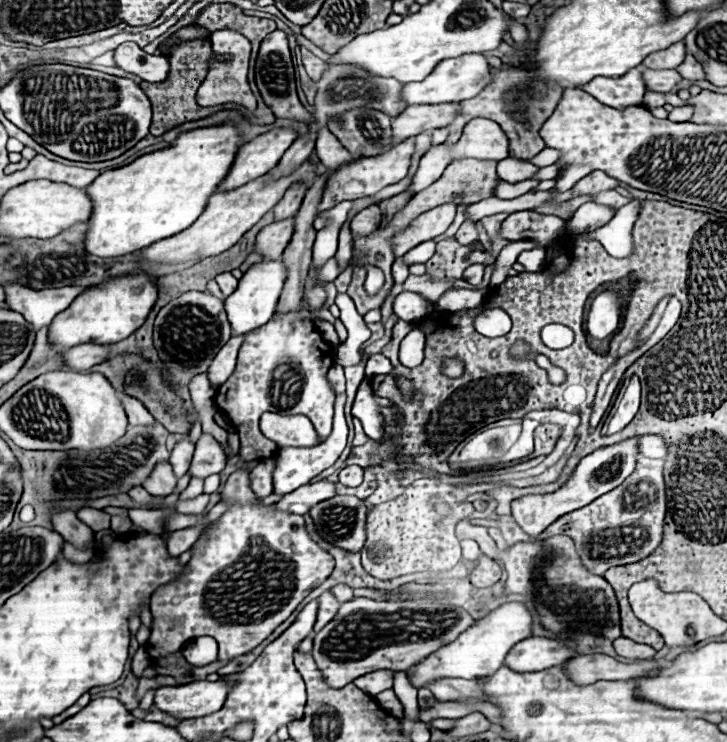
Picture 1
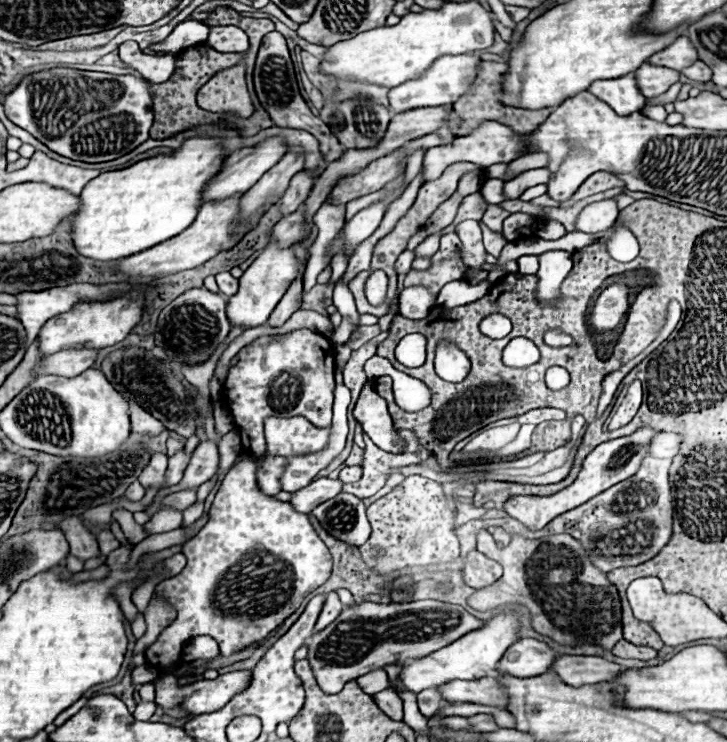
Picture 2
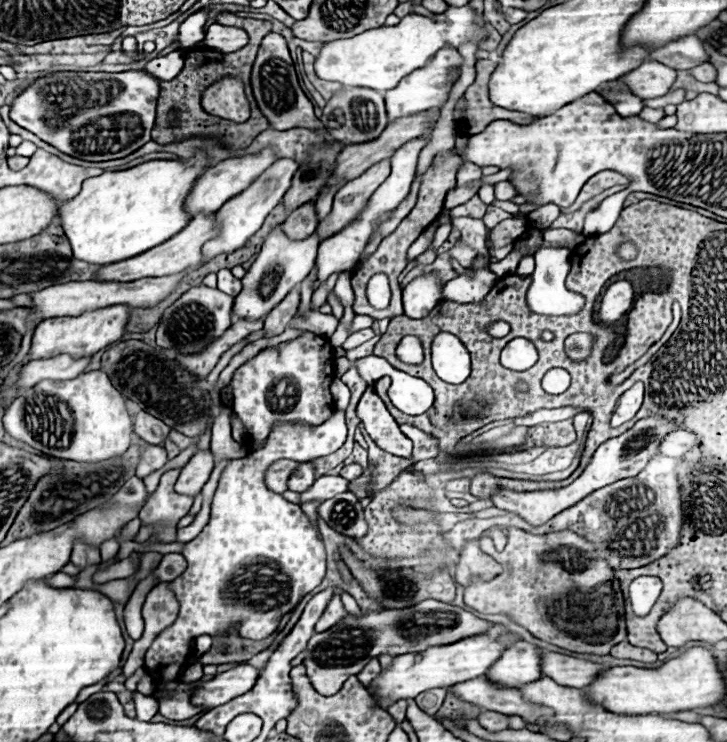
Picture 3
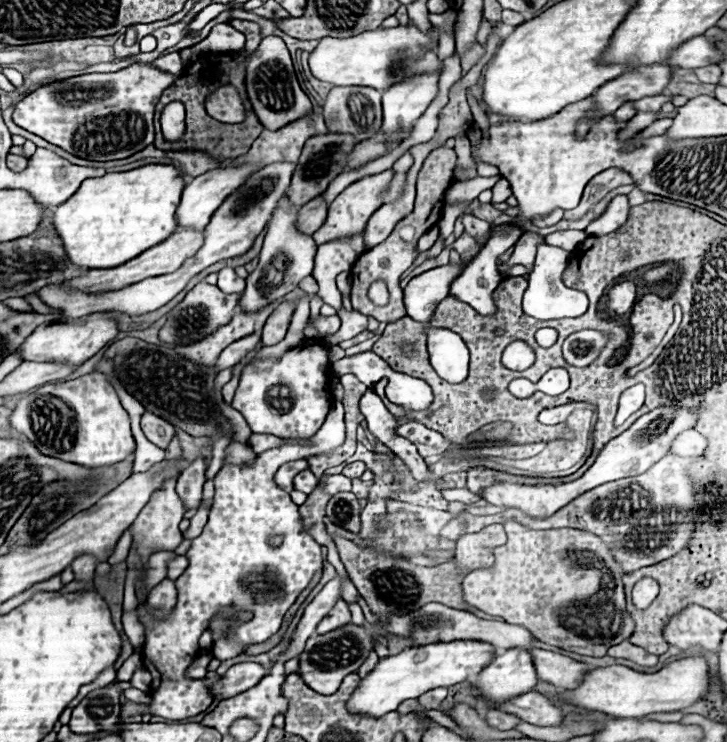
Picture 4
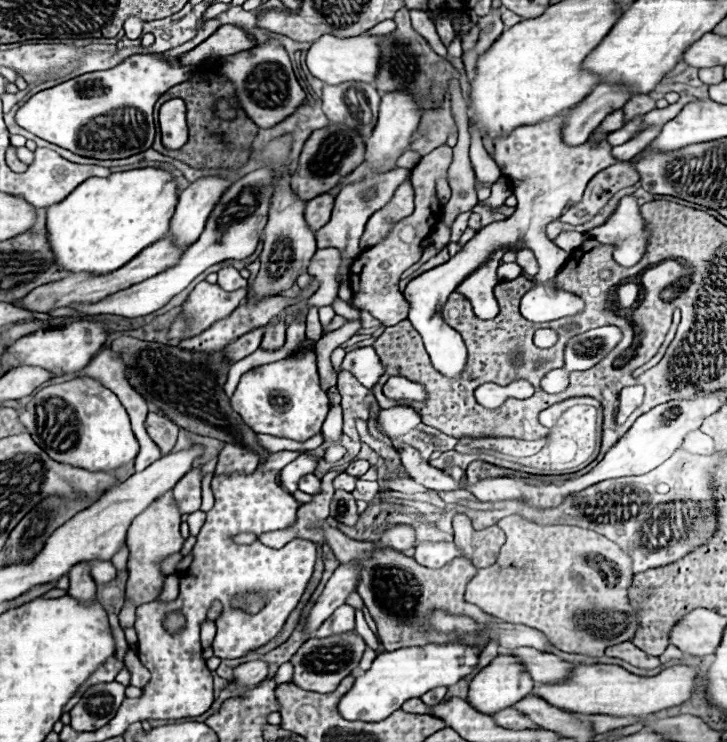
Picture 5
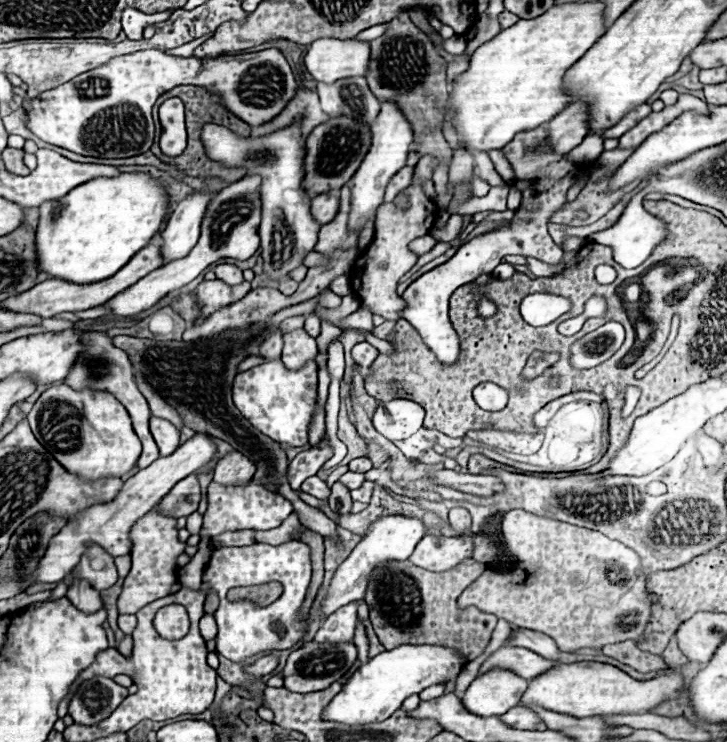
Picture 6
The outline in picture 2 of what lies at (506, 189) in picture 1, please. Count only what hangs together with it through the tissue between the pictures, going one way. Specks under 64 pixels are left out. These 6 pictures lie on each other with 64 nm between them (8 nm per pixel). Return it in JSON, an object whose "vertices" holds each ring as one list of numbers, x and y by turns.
{"vertices":[[498,178,486,180,486,182,482,184,482,188,480,188,482,198,484,198,488,204,498,204,498,202,506,200,506,198,502,196,502,184,504,184,504,182,500,182]]}

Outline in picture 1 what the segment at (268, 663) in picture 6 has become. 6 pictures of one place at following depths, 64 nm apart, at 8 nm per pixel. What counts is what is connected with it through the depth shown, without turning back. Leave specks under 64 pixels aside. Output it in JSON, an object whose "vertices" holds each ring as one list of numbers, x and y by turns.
{"vertices":[[222,676,216,682,198,680,184,686,162,686,156,690,154,706,174,718,208,716,224,706,232,684,230,676]]}

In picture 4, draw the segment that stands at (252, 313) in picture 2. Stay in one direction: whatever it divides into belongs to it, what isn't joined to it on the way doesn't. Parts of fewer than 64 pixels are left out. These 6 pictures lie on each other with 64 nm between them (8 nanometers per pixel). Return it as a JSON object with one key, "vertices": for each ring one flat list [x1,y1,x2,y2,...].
{"vertices":[[284,194,278,200,276,210,272,212,272,220,268,222,258,268,246,278,246,290,242,292,242,298,238,302,238,306,242,310,256,312,276,300,282,300,290,290,294,290,298,286,298,282,304,276,310,276,310,272,314,268,316,244,314,244,312,236,304,236,296,228,296,218,298,218,298,208,294,204,290,204,288,196]]}

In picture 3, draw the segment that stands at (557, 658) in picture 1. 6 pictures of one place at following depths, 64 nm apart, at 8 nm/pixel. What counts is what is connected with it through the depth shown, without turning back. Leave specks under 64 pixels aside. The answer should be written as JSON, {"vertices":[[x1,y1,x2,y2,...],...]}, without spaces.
{"vertices":[[520,640,514,646,506,648,502,652,500,660,496,660,496,664,492,664,492,668,488,668,488,672,484,676,492,684,518,690,522,684,536,682,542,676,540,652,542,652,542,648]]}

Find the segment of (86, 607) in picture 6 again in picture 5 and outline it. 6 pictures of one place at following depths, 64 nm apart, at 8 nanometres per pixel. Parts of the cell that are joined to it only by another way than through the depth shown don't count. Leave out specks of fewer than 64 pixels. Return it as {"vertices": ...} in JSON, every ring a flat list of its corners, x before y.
{"vertices":[[80,562,76,564,70,574,70,588,68,588,68,596,72,596,74,600,78,600,80,604,92,604,96,602,96,584,88,574,88,564]]}

